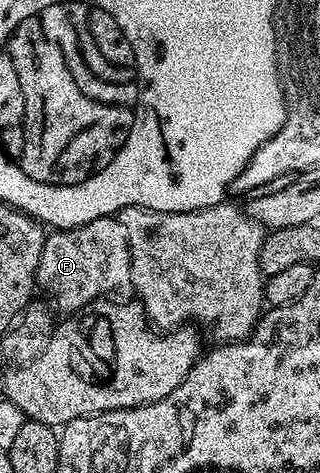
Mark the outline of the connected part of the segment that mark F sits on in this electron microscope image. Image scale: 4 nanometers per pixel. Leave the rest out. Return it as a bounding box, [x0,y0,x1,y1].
[35,217,131,313]

